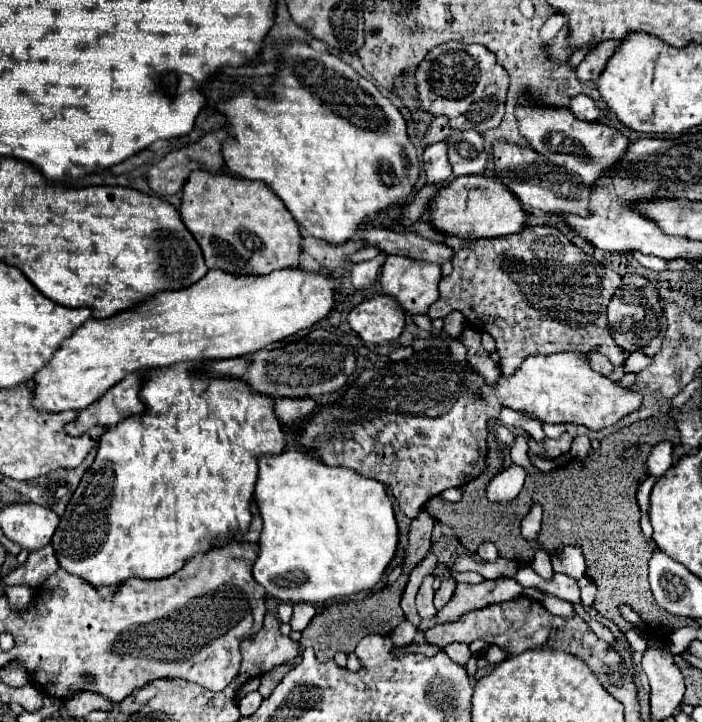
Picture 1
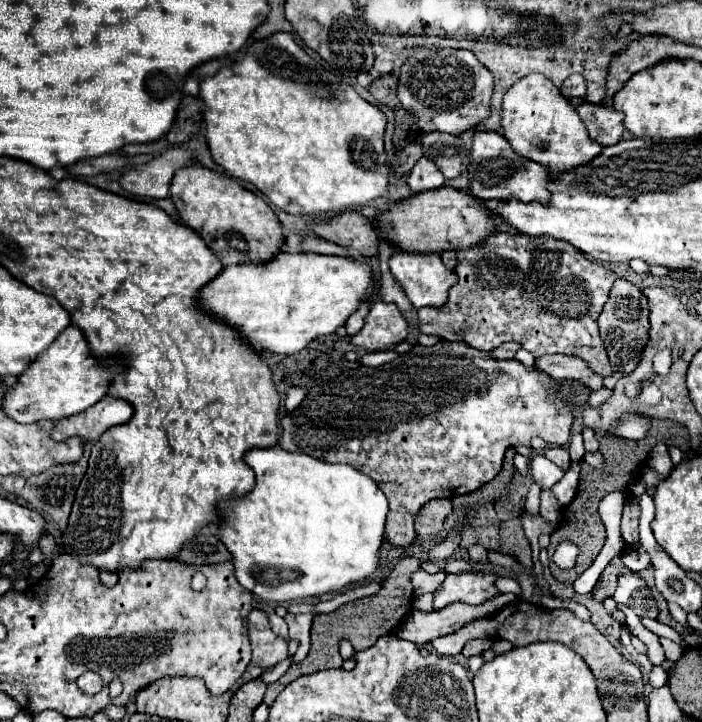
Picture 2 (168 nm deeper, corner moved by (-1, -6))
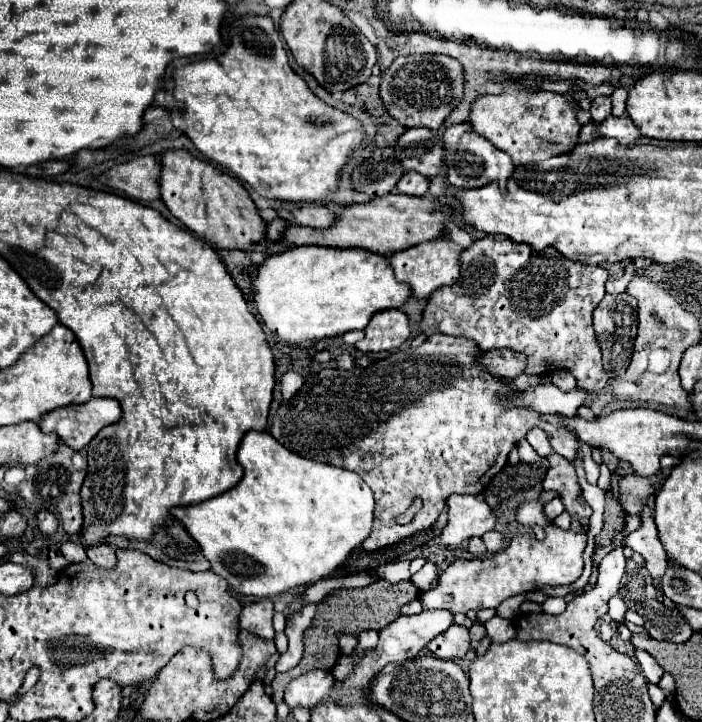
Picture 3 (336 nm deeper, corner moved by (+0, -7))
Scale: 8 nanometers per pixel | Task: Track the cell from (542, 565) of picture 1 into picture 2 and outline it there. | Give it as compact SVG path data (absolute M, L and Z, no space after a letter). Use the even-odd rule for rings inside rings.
M543 455L532 458L530 467L533 480L539 482L541 488L551 488L555 482L559 482L563 478L563 470L559 470L559 466L555 466Z

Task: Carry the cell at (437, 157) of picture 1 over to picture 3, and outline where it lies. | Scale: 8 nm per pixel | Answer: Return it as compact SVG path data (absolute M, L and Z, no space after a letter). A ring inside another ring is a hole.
M408 171L402 175L402 179L398 181L396 185L398 193L404 193L404 195L418 195L418 197L424 197L428 195L428 189L430 189L430 181L428 177L416 173L416 171Z

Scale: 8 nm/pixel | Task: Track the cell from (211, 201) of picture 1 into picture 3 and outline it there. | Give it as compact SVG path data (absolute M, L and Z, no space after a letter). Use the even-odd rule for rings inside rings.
M166 151L164 155L162 199L170 213L180 219L198 239L222 249L248 251L252 245L266 239L266 221L260 217L256 203L238 179L200 161L188 151Z

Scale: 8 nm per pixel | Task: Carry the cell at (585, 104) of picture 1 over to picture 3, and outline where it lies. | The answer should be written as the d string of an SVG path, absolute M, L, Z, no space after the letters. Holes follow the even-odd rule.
M610 115L604 121L594 123L594 127L600 133L600 137L614 137L622 145L632 145L640 137L640 133L638 133L638 129L636 129L636 125L632 123L630 117Z

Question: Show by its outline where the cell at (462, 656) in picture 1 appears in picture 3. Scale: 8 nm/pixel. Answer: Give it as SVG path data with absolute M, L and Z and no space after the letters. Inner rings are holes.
M474 615L474 621L472 621L472 627L470 627L470 649L476 651L480 641L486 637L486 627L478 621L478 617Z

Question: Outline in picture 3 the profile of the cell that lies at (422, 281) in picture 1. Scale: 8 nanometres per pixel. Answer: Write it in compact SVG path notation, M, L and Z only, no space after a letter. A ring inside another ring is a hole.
M448 239L438 241L426 241L420 245L414 245L412 249L398 251L392 255L390 265L394 269L394 275L398 281L408 283L412 289L412 295L416 299L428 299L436 289L444 285L452 285L460 275L460 247L450 243Z

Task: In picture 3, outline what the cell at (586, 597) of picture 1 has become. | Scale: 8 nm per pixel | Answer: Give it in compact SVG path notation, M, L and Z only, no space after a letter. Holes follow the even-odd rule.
M546 597L546 601L540 605L544 613L550 613L550 615L560 615L566 611L566 601L560 599L560 597Z

